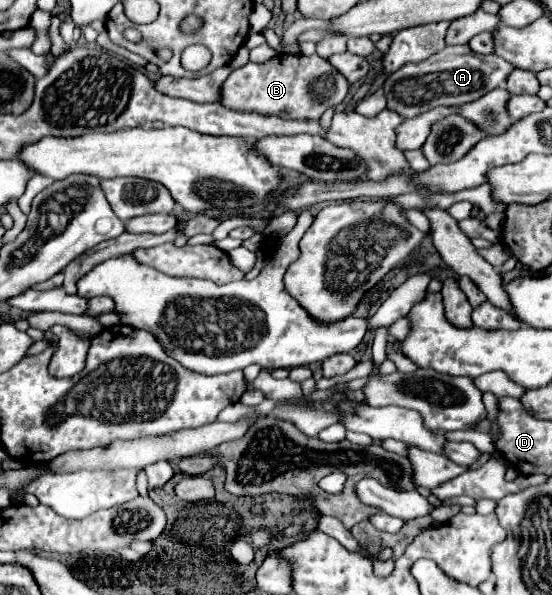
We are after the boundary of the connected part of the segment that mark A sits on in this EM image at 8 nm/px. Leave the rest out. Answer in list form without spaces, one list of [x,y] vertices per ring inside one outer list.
[[[469,44],[445,46],[441,52],[429,56],[423,62],[403,64],[399,70],[387,74],[383,82],[387,108],[401,114],[403,118],[413,118],[435,106],[463,106],[485,96],[497,86],[505,86],[511,70],[513,66],[497,54],[475,54],[471,52]]]

